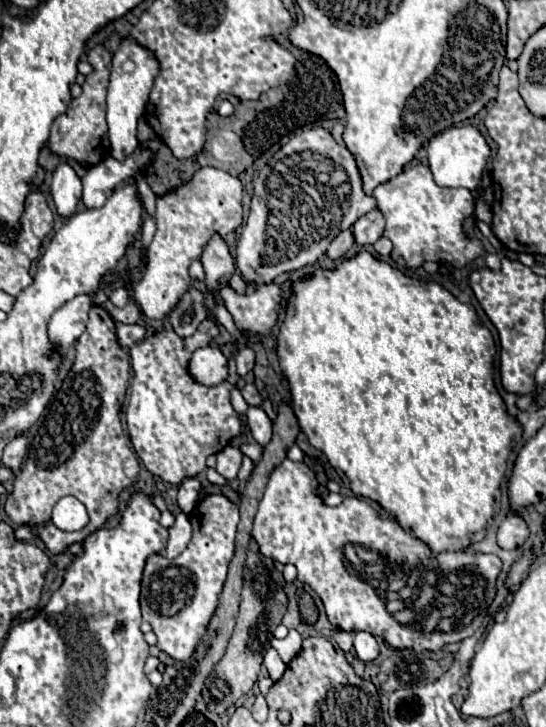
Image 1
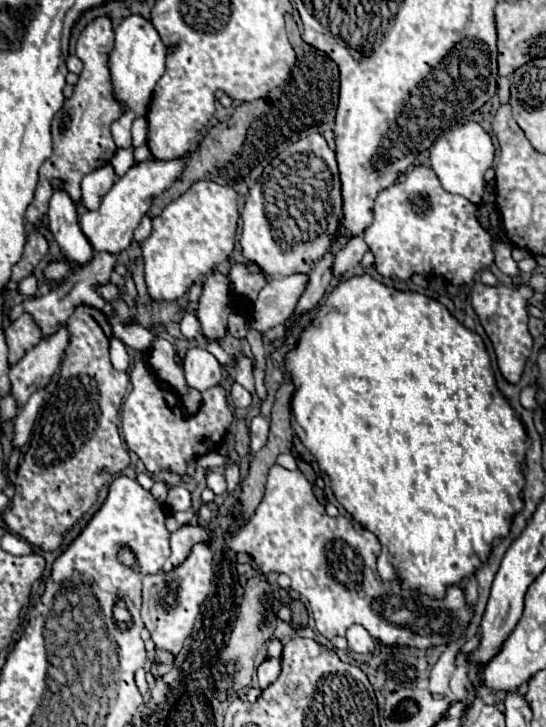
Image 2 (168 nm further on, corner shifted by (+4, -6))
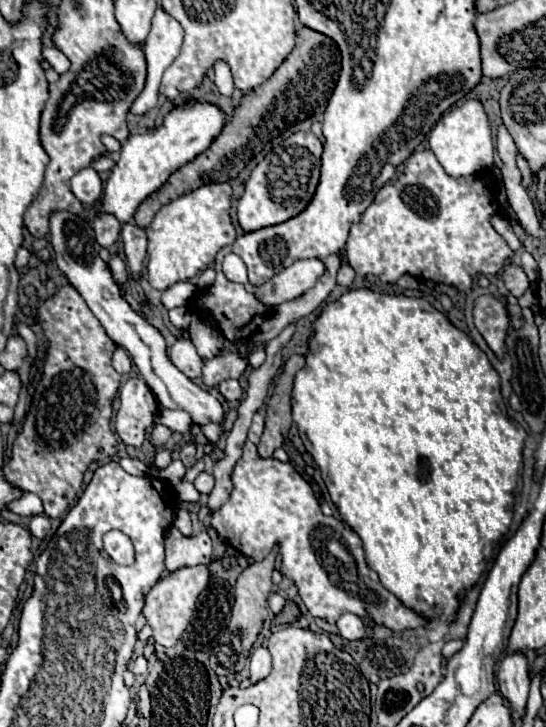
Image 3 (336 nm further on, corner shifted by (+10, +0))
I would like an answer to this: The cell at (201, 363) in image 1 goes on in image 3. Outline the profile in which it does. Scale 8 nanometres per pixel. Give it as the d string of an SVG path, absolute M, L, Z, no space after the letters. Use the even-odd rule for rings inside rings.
M176 340L174 346L168 350L168 358L172 358L172 364L188 378L198 378L204 366L204 360L198 356L190 340Z

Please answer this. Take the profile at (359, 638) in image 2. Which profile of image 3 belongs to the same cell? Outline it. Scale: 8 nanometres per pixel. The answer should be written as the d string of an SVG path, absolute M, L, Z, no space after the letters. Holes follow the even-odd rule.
M350 612L342 614L342 616L338 618L336 626L338 626L338 630L340 630L340 636L346 638L346 640L360 640L360 638L364 638L364 634L366 634L366 624L364 624L364 620L358 618L356 614L350 614Z

